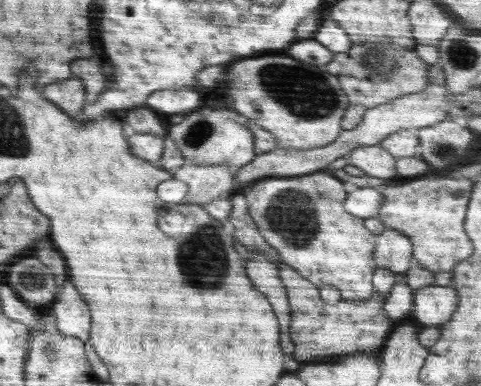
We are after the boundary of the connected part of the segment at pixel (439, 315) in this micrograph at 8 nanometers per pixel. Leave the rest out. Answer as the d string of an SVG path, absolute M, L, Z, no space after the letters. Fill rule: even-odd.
M429 285L414 291L412 320L425 327L449 323L457 308L457 294L450 286Z

